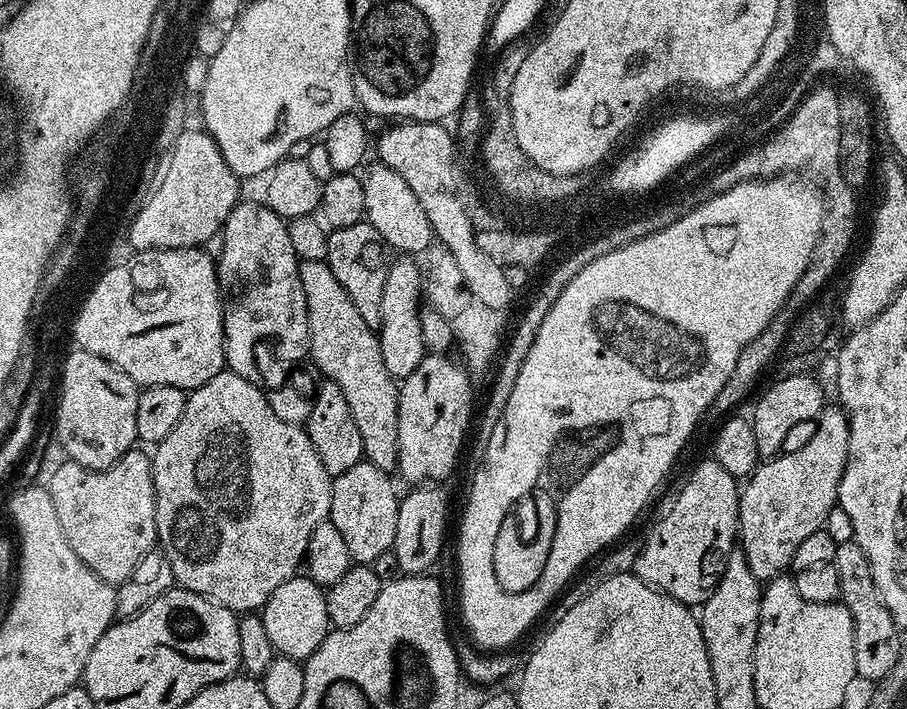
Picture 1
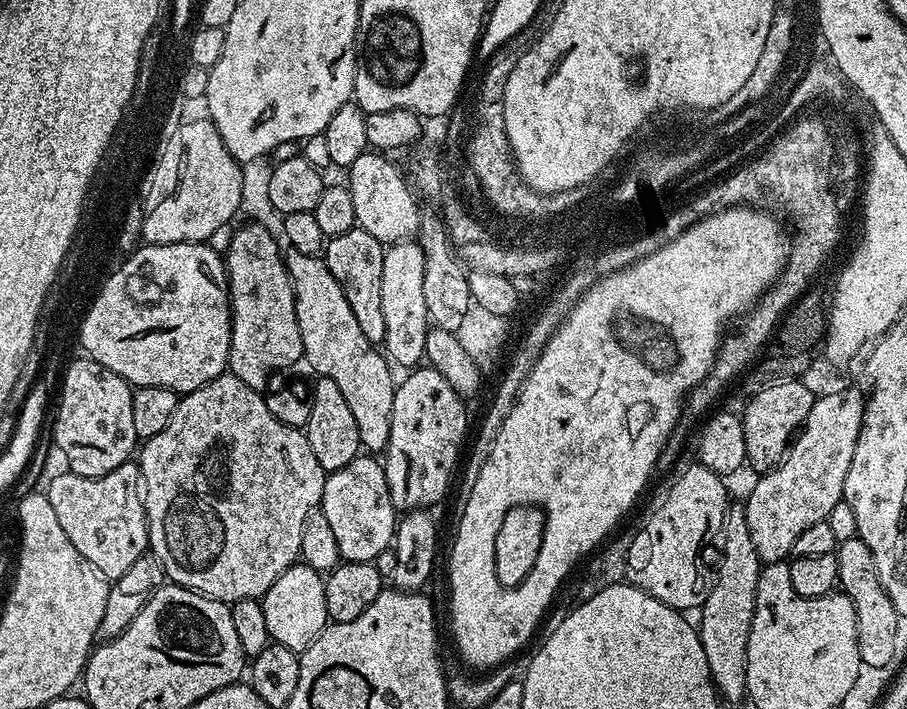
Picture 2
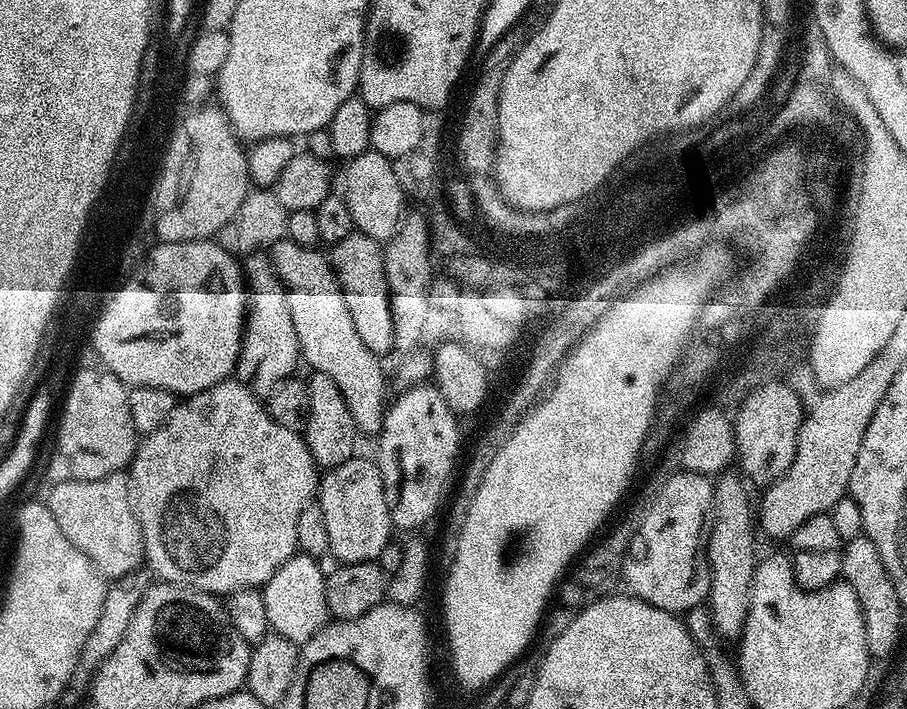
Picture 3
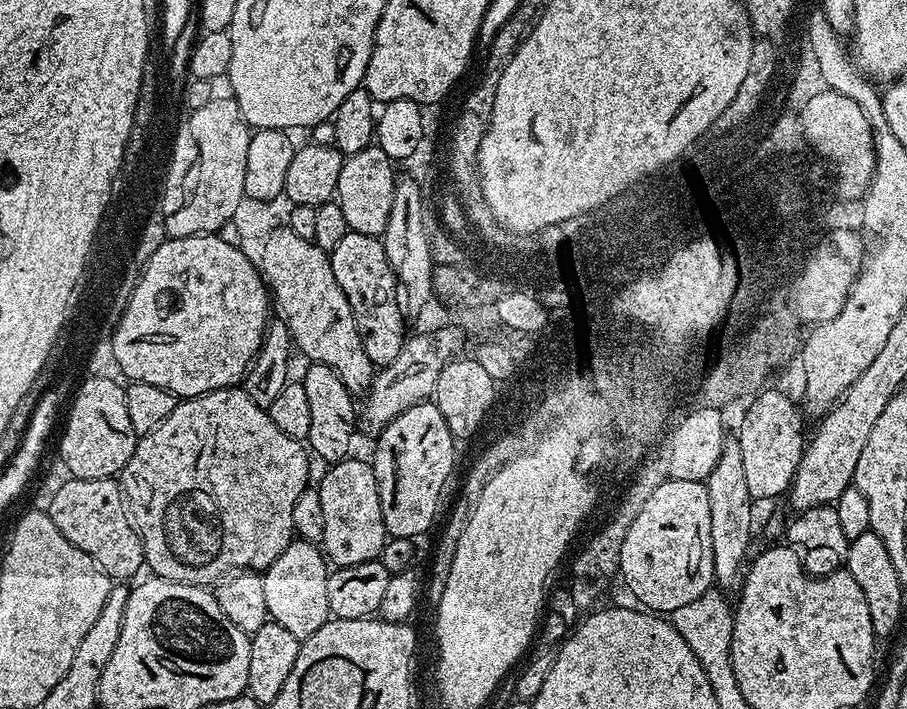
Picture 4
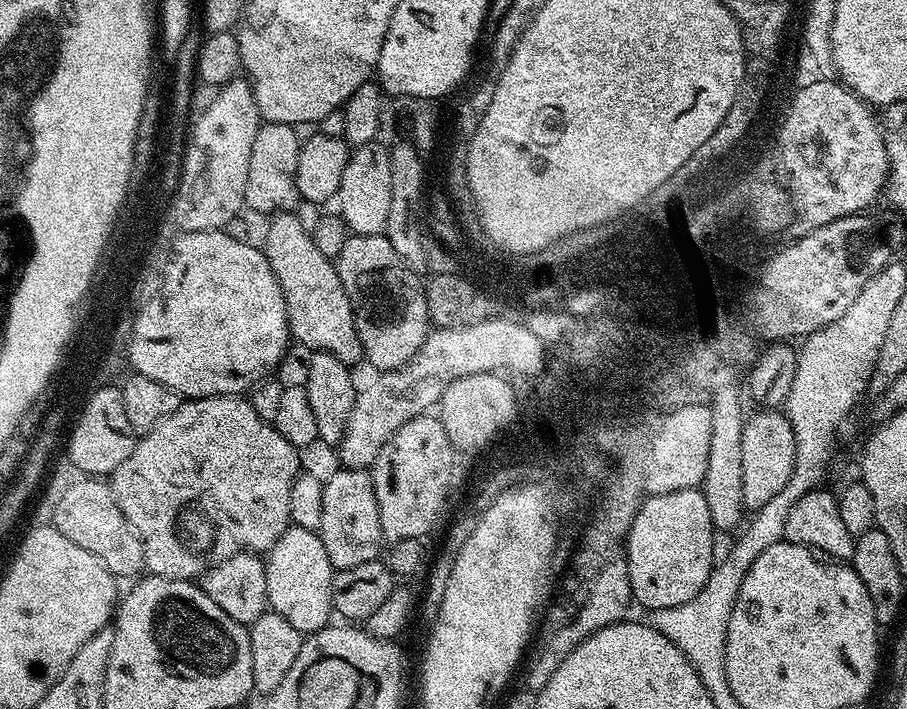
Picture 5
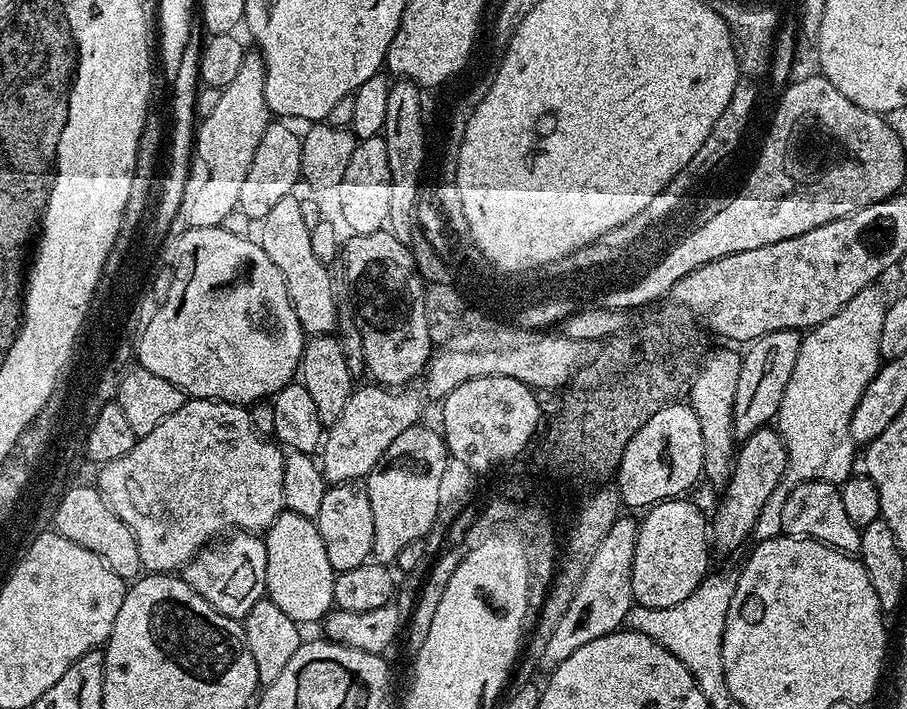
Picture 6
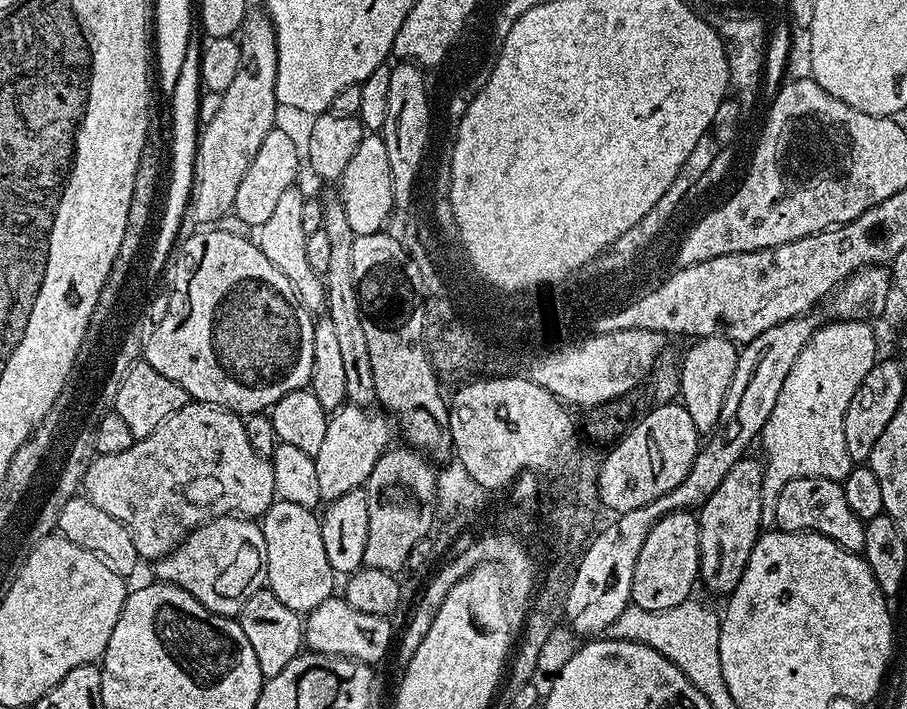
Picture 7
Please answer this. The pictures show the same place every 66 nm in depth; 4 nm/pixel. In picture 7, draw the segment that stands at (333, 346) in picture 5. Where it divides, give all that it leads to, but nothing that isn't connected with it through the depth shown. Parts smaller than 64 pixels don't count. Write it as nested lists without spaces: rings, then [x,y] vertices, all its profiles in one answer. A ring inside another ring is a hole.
[[[293,186],[279,196],[279,201],[271,217],[258,227],[258,243],[262,254],[290,278],[290,286],[294,286],[296,297],[302,302],[302,306],[308,312],[320,314],[325,311],[326,290],[324,278],[321,273],[315,272],[310,266],[310,258],[306,258],[306,230],[302,227],[302,202],[306,199],[305,193],[299,192],[299,187]]]

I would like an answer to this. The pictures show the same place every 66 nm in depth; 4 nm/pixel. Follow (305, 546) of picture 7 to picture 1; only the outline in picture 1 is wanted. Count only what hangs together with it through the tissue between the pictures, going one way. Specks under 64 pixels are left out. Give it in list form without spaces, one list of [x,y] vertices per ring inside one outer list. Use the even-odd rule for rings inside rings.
[[[294,575],[282,582],[282,586],[274,590],[274,594],[270,594],[270,598],[264,603],[262,615],[266,634],[270,634],[270,642],[277,653],[303,662],[310,654],[314,654],[316,646],[322,643],[329,627],[325,589],[308,579],[307,575]]]

